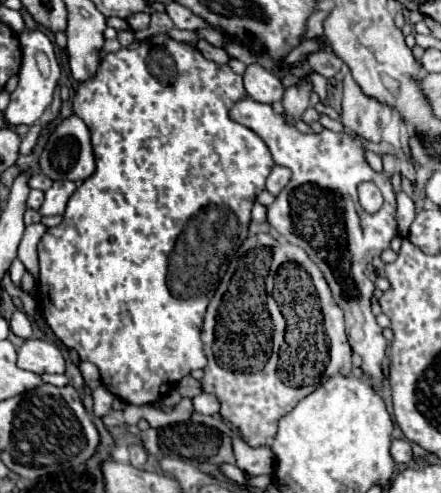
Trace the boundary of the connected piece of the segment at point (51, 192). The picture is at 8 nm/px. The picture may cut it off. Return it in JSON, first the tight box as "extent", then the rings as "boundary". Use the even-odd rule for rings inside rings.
{"extent":[41,181,75,215],"boundary":[[[53,181],[53,185],[45,191],[45,201],[41,207],[41,215],[63,215],[69,197],[75,191],[73,181]]]}

